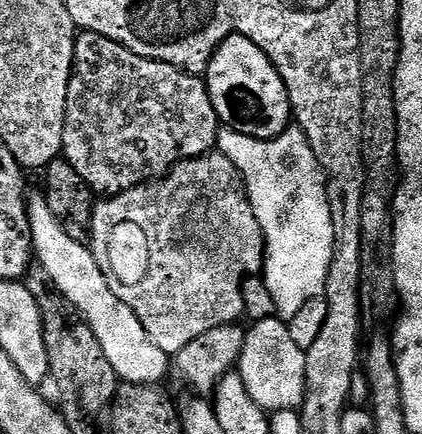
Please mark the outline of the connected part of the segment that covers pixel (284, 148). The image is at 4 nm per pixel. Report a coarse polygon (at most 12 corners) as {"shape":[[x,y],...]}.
{"shape":[[291,125],[221,129],[265,238],[287,321],[325,293],[335,229],[325,175]]}

